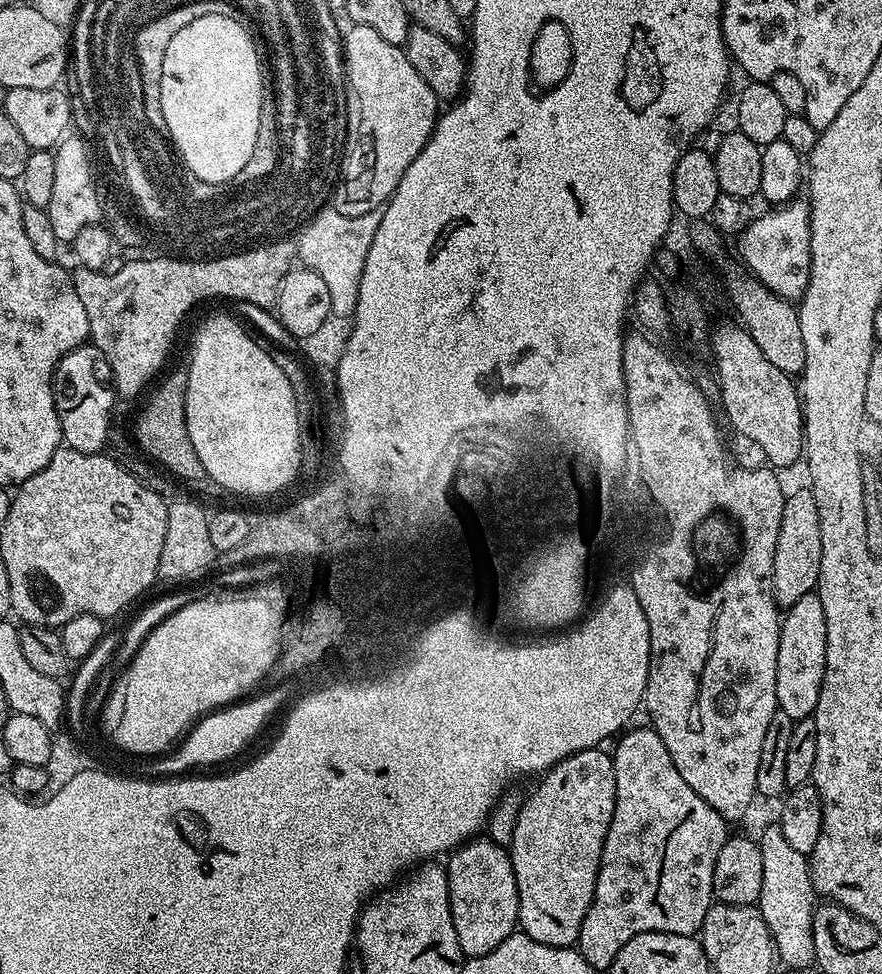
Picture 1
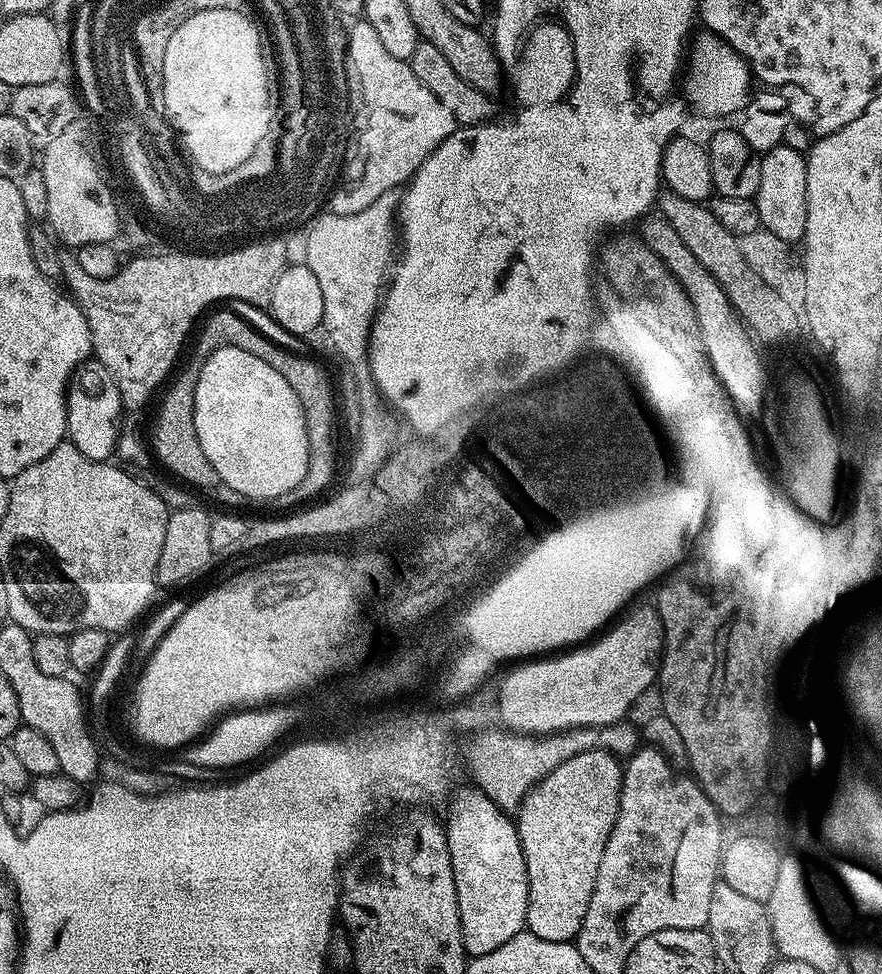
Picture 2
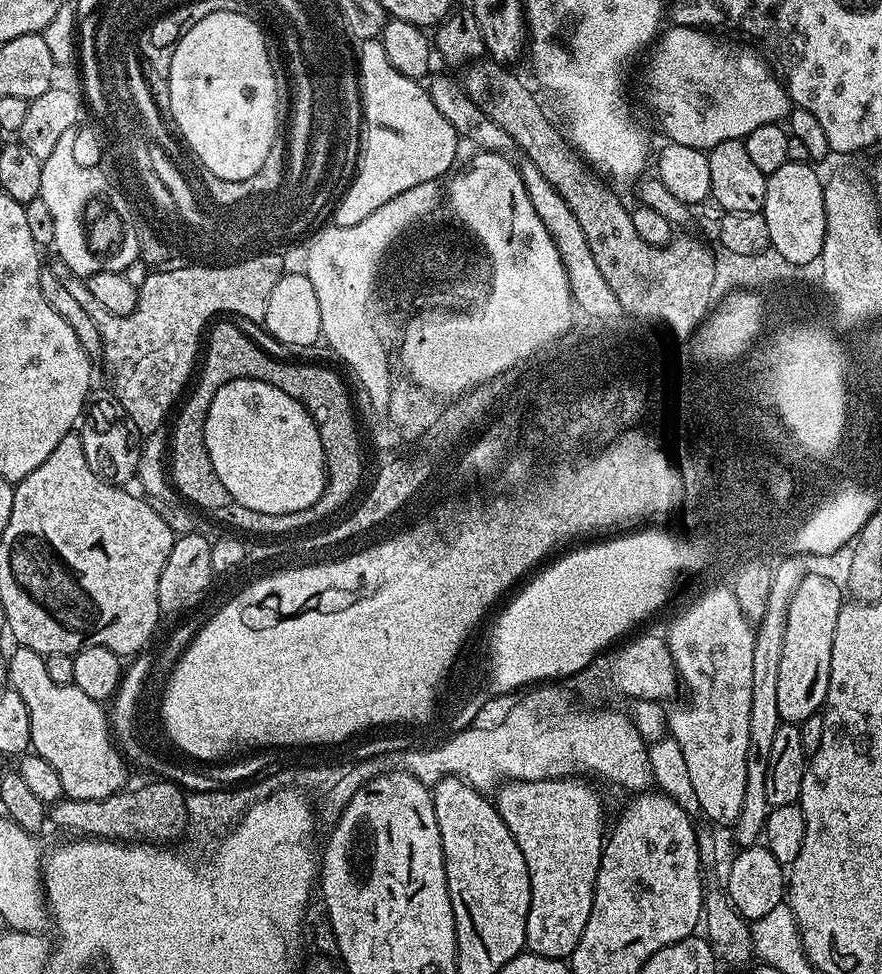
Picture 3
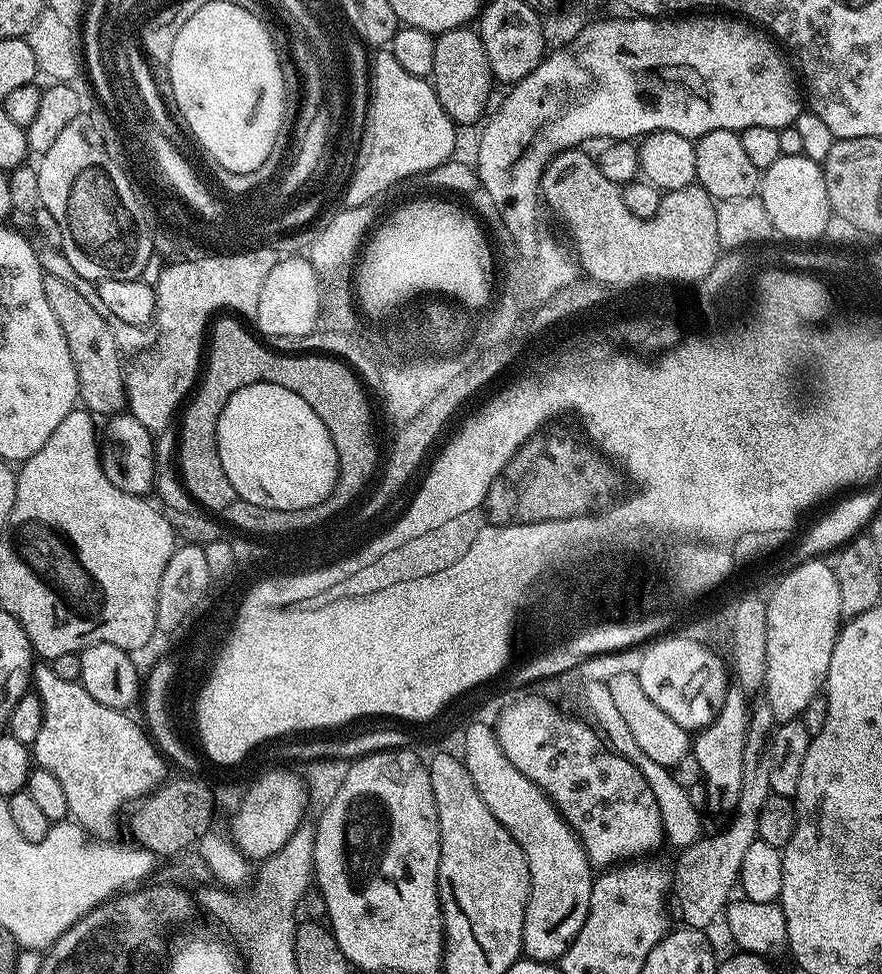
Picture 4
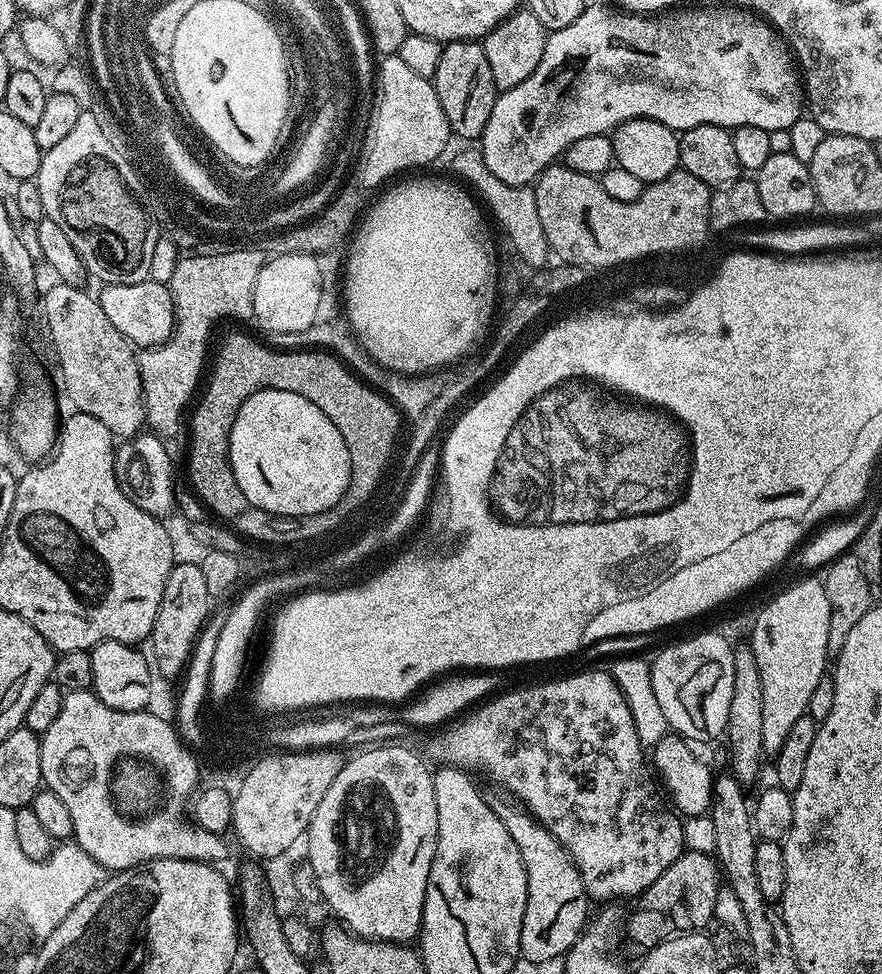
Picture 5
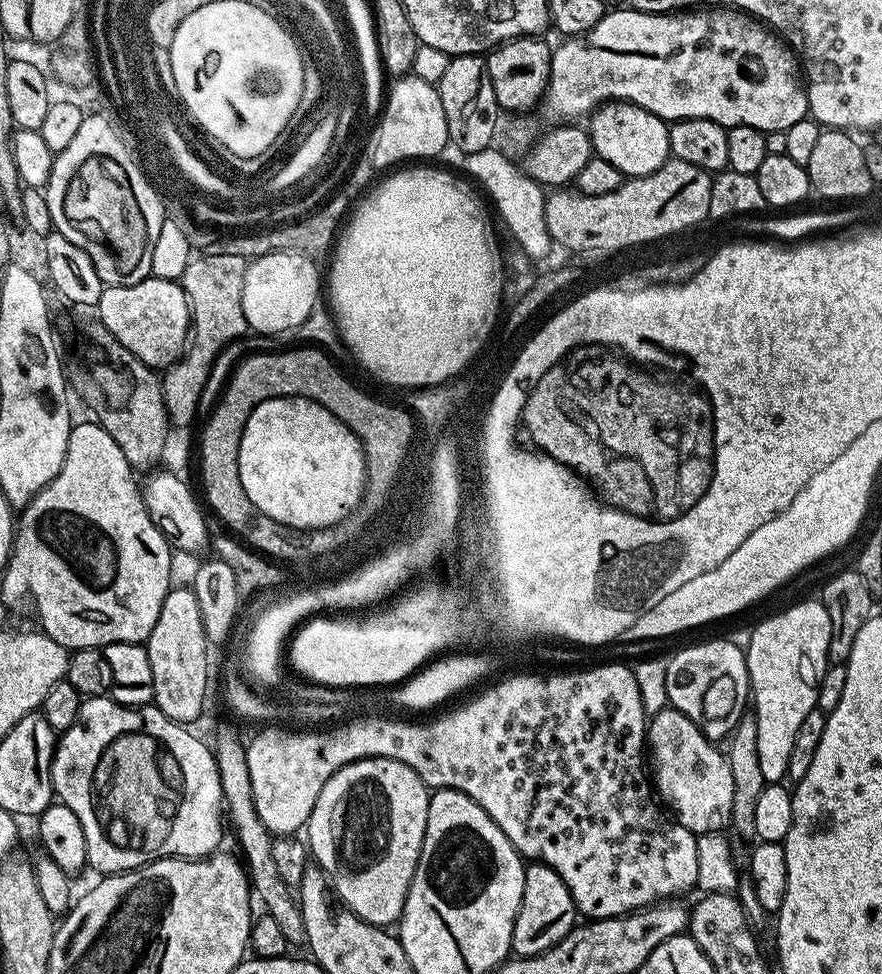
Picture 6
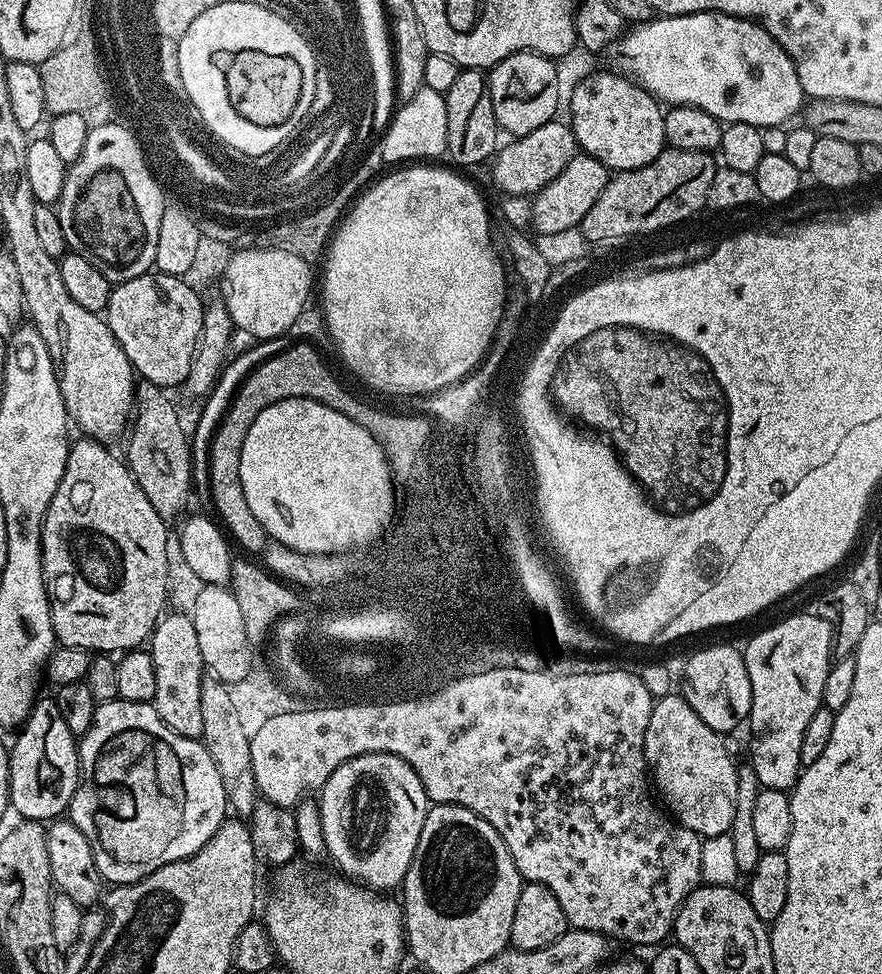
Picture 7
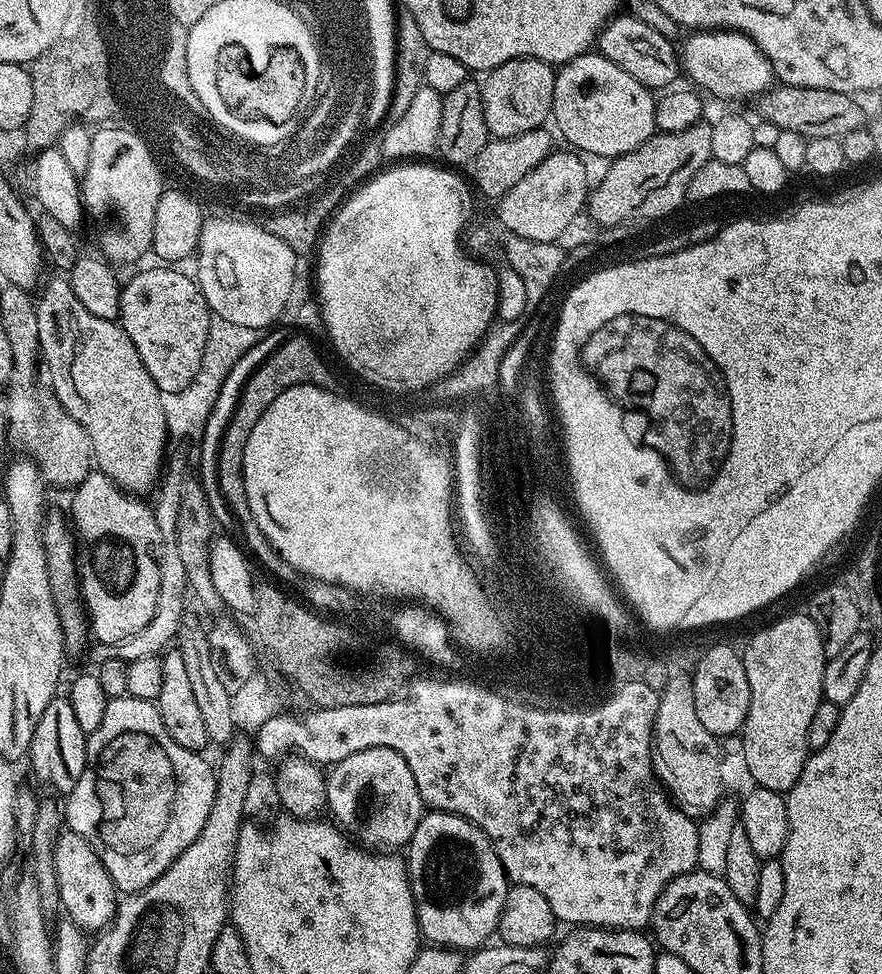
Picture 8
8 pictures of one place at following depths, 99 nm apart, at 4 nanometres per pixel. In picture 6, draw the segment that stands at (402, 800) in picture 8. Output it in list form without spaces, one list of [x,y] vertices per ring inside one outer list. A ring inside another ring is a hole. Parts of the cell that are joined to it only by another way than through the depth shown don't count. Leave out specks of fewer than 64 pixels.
[[[370,758],[356,760],[342,766],[322,786],[318,802],[306,825],[307,851],[311,859],[328,876],[332,891],[343,904],[367,924],[392,926],[399,921],[406,906],[406,894],[422,854],[422,838],[426,834],[426,814],[430,790],[406,766],[390,758]]]

